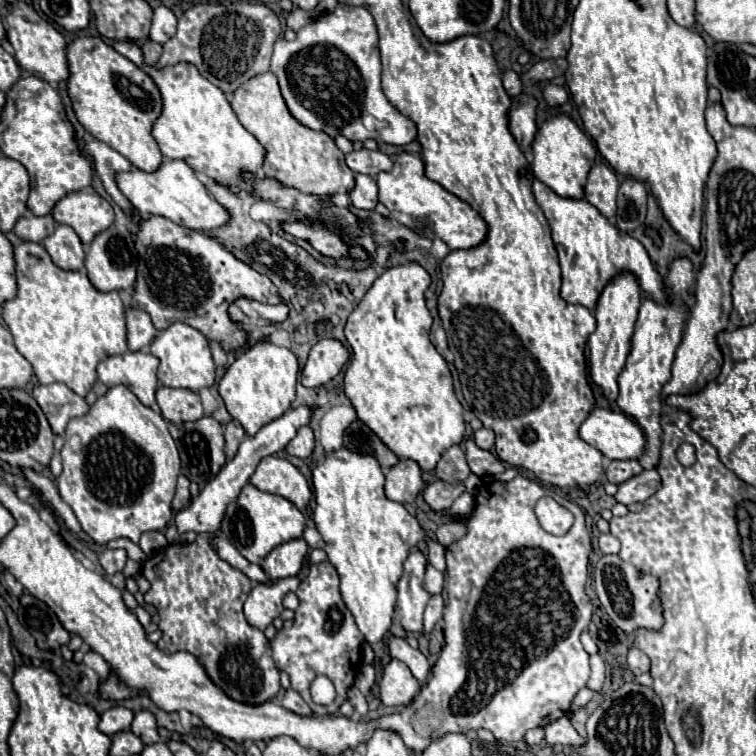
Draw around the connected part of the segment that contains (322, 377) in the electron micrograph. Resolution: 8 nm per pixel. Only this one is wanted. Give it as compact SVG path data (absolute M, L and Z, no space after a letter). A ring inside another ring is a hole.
M321 340L317 342L311 352L309 360L301 372L301 384L307 388L317 388L331 378L335 378L343 364L347 362L349 354L339 340Z

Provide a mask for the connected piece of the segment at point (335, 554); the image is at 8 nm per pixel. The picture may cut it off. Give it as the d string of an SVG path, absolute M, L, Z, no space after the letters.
M349 448L333 450L313 468L315 510L313 520L325 540L329 562L341 578L341 596L353 612L364 639L373 644L374 660L364 664L355 678L354 686L369 694L376 678L376 664L383 659L383 638L389 634L393 606L397 600L395 584L403 574L403 562L419 540L425 538L417 518L399 502L393 502L383 492L385 476L371 454L359 454Z

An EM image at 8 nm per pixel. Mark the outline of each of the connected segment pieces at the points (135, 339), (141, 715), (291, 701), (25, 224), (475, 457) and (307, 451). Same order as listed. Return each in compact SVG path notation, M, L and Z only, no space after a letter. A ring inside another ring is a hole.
M133 306L125 308L125 318L127 318L127 344L129 350L143 350L151 344L151 340L155 338L155 326L151 322L151 318L147 316L147 312L137 310Z
M141 710L141 712L135 714L133 724L131 724L131 732L135 732L135 736L139 736L143 740L143 744L155 744L155 742L159 742L155 716L149 710Z
M287 690L281 696L281 704L283 704L283 708L287 708L287 710L299 714L299 716L313 716L313 712L309 710L309 706L303 702L303 698L297 692L293 692L293 690Z
M25 214L17 220L13 232L25 240L25 242L41 242L45 240L51 232L55 230L55 220L53 216L35 216L35 214Z
M471 438L465 440L465 456L467 456L467 464L469 464L471 472L475 472L477 476L505 472L505 464L499 458L495 458L489 450L479 448L475 444L475 440L471 440Z
M303 426L299 428L297 436L287 444L287 454L289 456L297 456L297 458L307 458L311 456L313 452L313 446L315 446L315 438L313 438L313 430L309 426Z

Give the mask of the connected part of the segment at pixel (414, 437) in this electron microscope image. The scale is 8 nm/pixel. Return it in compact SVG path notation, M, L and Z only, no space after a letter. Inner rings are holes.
M411 262L407 266L393 266L375 280L345 324L345 336L353 350L343 380L347 398L363 424L367 424L399 458L419 462L421 470L433 470L441 454L451 444L461 444L465 436L463 408L455 396L449 366L429 340L433 324L425 306L425 290L429 284L431 278L419 264Z

